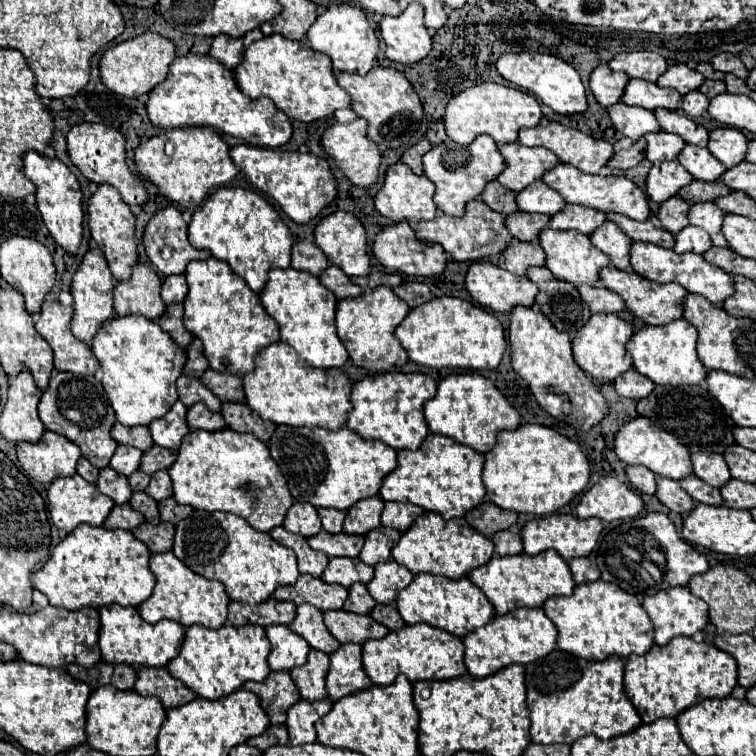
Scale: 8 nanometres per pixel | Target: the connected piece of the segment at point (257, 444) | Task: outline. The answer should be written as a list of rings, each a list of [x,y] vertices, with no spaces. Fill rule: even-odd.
[[[229,427],[187,433],[177,451],[175,465],[169,467],[169,477],[173,481],[173,497],[179,505],[233,513],[257,531],[271,531],[281,525],[293,505],[287,481],[271,459],[265,443]]]

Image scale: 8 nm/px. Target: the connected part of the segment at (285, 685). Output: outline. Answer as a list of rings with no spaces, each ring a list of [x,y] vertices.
[[[271,671],[265,681],[247,681],[243,689],[261,699],[261,707],[273,725],[285,723],[285,711],[301,699],[291,675],[287,671]]]

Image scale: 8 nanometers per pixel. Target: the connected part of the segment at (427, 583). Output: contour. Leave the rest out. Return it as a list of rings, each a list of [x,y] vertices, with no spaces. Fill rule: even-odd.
[[[417,573],[413,581],[403,591],[399,591],[399,599],[395,601],[395,605],[407,625],[427,623],[457,637],[465,637],[467,633],[475,631],[477,627],[483,627],[495,617],[493,605],[487,601],[483,591],[475,587],[467,577],[449,579],[435,577],[431,573]]]

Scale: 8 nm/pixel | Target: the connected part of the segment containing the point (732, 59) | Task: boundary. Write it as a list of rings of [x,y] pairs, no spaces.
[[[719,53],[719,55],[715,55],[709,63],[711,63],[713,69],[717,69],[717,71],[733,73],[733,75],[737,75],[737,77],[741,77],[741,79],[747,77],[745,65],[743,65],[741,59],[739,59],[737,55],[733,55],[733,53]]]

